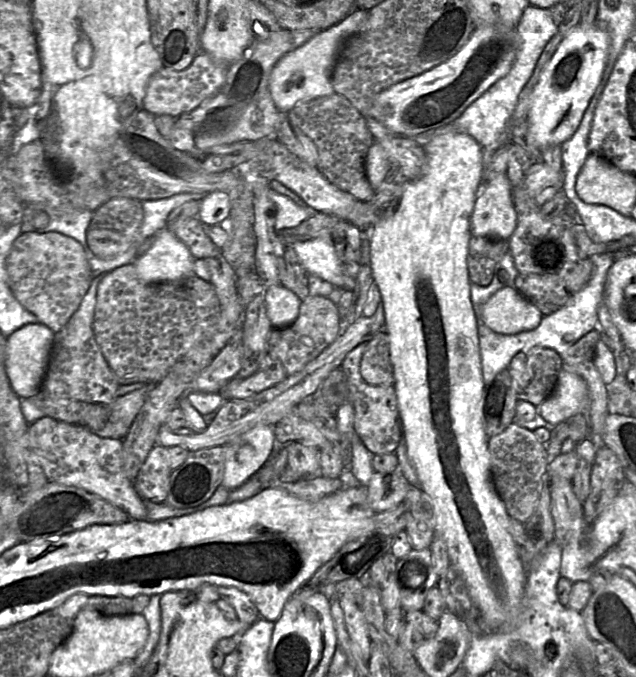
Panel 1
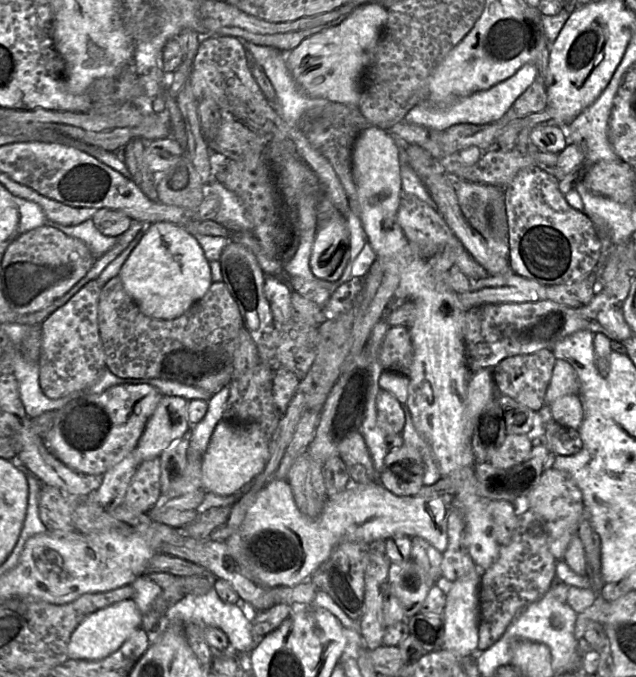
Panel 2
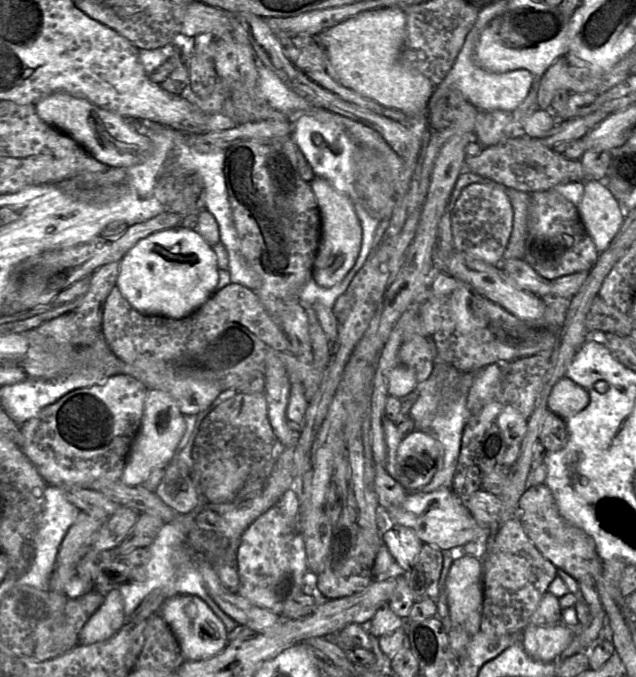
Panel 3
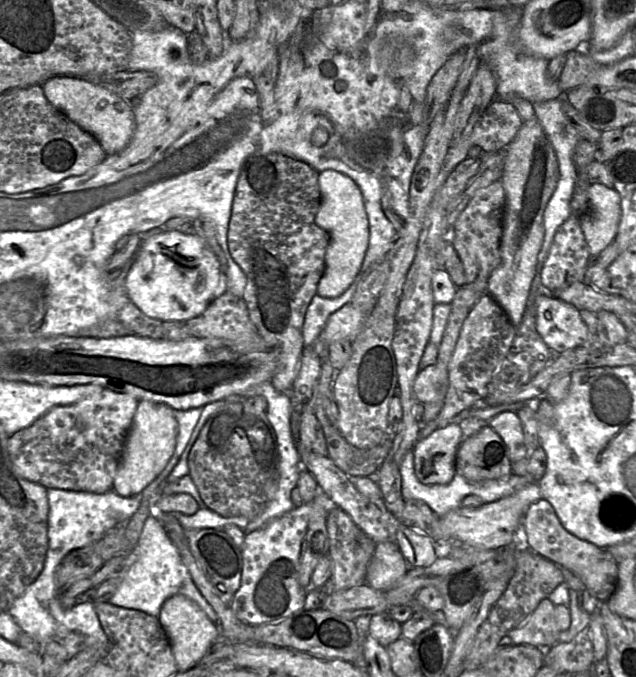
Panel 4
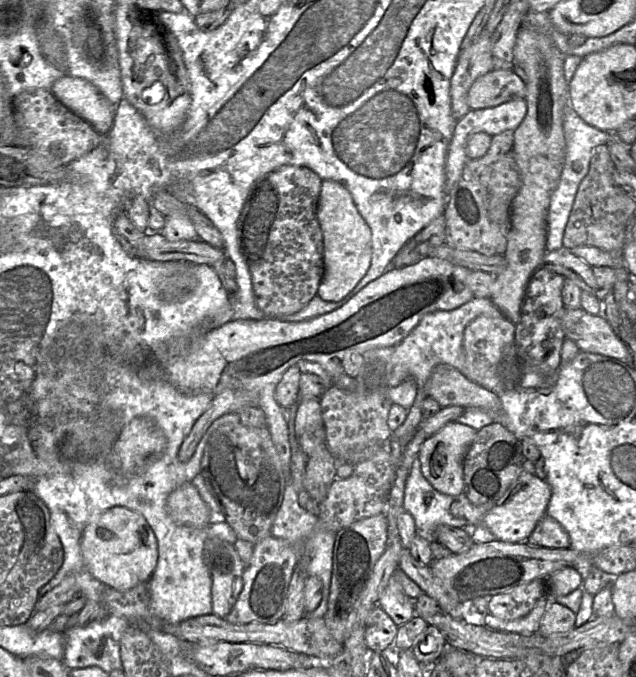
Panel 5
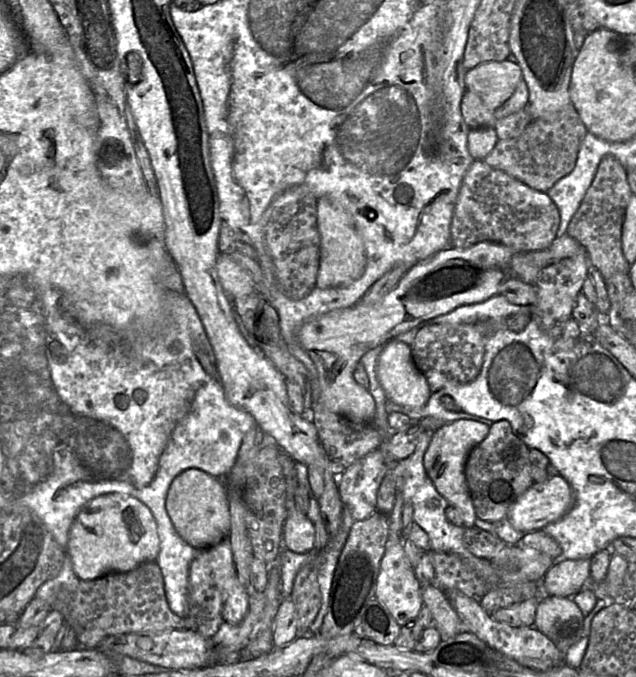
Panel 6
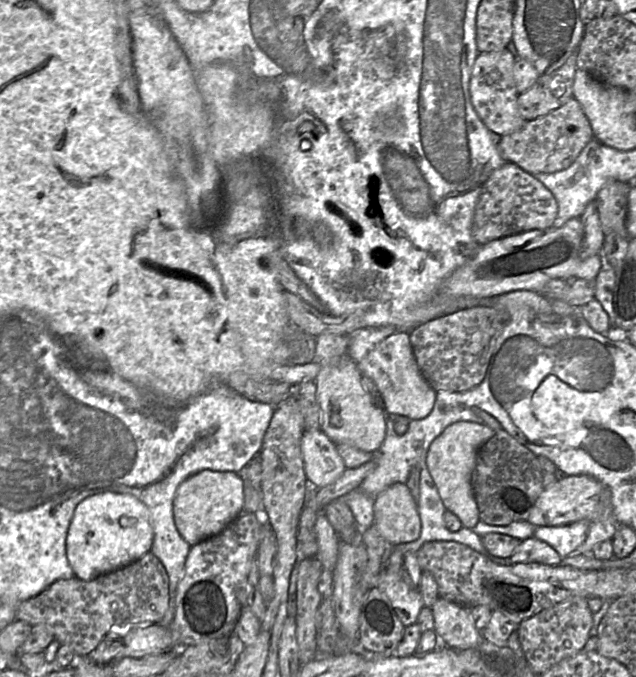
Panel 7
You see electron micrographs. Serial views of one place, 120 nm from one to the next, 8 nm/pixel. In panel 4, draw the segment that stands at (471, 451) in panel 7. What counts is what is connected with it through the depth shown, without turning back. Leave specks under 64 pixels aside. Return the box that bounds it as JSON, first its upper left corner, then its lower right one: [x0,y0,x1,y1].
[412,424,464,485]

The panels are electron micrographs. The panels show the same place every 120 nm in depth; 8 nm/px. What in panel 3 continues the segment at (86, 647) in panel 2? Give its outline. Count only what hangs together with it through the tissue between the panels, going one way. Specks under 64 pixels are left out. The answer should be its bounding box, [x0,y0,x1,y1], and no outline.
[78,589,125,645]

